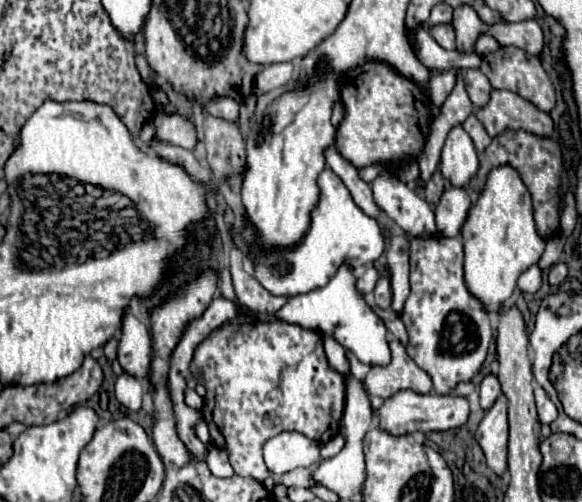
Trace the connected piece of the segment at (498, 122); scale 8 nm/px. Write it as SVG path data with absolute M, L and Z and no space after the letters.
M493 89L489 103L477 109L477 119L491 137L505 129L525 129L541 137L549 137L555 131L549 113L539 111L517 93L499 89Z

